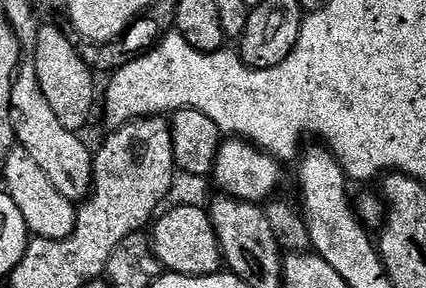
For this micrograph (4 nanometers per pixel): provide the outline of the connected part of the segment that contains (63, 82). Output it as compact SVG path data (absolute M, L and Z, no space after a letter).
M41 25L34 51L34 61L38 80L44 83L44 95L50 100L50 108L54 108L58 120L66 128L77 132L83 131L83 126L92 118L92 109L97 109L96 82L94 72L85 64L77 43L71 37L67 38L56 26Z

